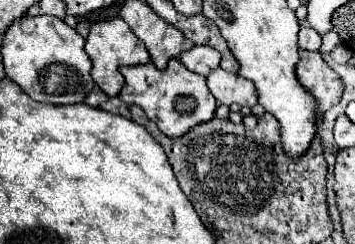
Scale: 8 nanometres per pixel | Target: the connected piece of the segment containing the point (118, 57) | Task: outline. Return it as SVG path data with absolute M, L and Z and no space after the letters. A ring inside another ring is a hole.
M120 17L98 21L90 27L90 35L86 39L86 53L92 61L92 79L110 97L116 97L124 85L124 77L120 75L122 65L144 65L150 61L150 55L144 43L132 33L132 29Z

